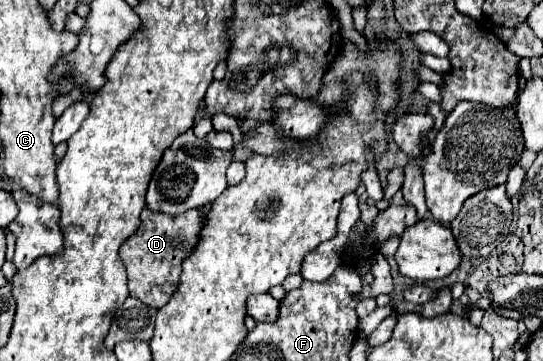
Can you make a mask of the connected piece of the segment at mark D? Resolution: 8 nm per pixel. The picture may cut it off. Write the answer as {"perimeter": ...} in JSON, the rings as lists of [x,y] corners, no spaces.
{"perimeter":[[[149,209],[141,213],[141,227],[119,249],[119,259],[127,271],[127,283],[129,283],[131,297],[141,299],[145,305],[153,309],[161,309],[171,299],[179,283],[181,261],[197,245],[201,223],[203,223],[201,209],[193,209],[177,217],[161,215],[159,211],[153,213]]]}

